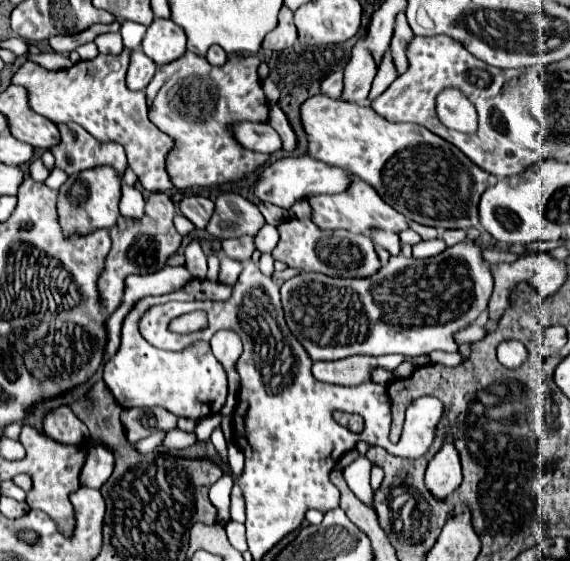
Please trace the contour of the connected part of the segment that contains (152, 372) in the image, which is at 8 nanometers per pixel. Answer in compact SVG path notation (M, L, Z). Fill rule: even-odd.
M193 279L183 289L161 295L161 297L145 297L135 309L127 315L123 323L121 347L117 355L105 363L103 381L107 383L109 391L117 399L117 403L125 409L131 407L153 407L161 405L167 411L173 411L177 417L189 419L203 419L209 415L217 415L225 405L227 397L227 383L225 383L225 369L215 359L210 344L205 341L193 343L185 351L172 352L153 349L139 333L139 319L149 311L149 307L163 305L167 301L227 301L231 297L231 287L221 285L207 279Z

